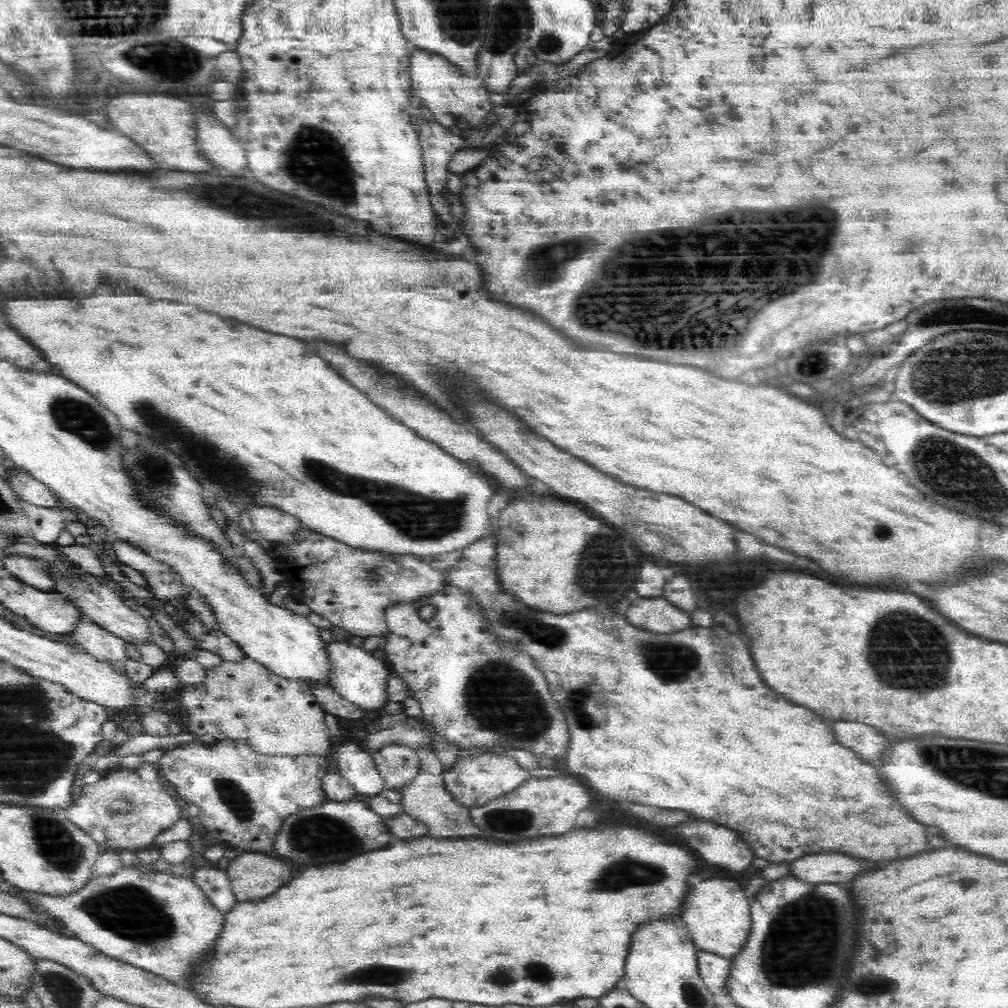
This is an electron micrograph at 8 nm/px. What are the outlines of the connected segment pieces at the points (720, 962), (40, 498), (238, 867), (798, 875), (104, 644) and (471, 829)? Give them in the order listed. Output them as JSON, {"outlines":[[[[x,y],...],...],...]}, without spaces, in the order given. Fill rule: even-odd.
{"outlines":[[[[708,951],[696,954],[697,969],[706,989],[714,996],[725,990],[730,973],[730,959]]],[[[20,467],[8,470],[4,481],[13,489],[19,500],[42,507],[54,507],[57,504],[56,495]]],[[[242,852],[226,865],[230,886],[237,900],[256,900],[272,894],[292,880],[288,863],[268,855]]],[[[816,854],[804,856],[789,864],[788,877],[808,884],[838,884],[848,882],[860,870],[872,868],[872,864],[864,864],[858,860],[850,860],[838,854]]],[[[85,619],[73,636],[80,648],[102,663],[115,666],[129,659],[124,640]]],[[[421,770],[412,782],[401,789],[401,805],[404,807],[405,814],[423,822],[429,828],[429,836],[434,838],[482,838],[484,832],[480,828],[472,825],[467,806],[458,803],[454,797],[446,791],[440,775],[433,775]]]]}

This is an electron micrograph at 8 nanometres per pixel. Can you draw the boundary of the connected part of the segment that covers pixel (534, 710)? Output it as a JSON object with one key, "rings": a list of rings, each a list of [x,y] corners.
{"rings":[[[444,586],[443,590],[431,596],[428,600],[424,599],[421,605],[432,604],[432,608],[436,608],[436,614],[432,616],[431,620],[421,620],[417,615],[417,609],[414,610],[414,605],[408,605],[403,607],[389,608],[386,613],[386,627],[388,632],[386,634],[386,650],[388,657],[388,664],[392,669],[395,676],[403,678],[408,686],[414,693],[413,698],[421,704],[422,714],[424,718],[427,718],[428,722],[434,725],[437,732],[445,736],[452,744],[455,744],[459,748],[468,749],[475,747],[486,746],[489,749],[496,748],[526,748],[526,750],[536,750],[536,748],[530,748],[538,742],[544,742],[548,744],[550,740],[546,738],[546,729],[548,724],[552,722],[554,718],[554,696],[550,692],[550,686],[548,686],[548,680],[544,676],[544,672],[536,666],[536,660],[532,658],[532,655],[527,651],[527,648],[519,640],[503,640],[497,636],[496,625],[492,625],[492,621],[488,619],[488,614],[483,608],[483,605],[477,600],[473,592],[466,588],[458,588],[454,586]]]}

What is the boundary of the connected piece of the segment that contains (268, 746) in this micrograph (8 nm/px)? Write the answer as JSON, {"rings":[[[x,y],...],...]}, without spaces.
{"rings":[[[250,658],[239,663],[223,660],[217,669],[207,671],[203,686],[188,687],[176,697],[183,708],[187,709],[186,724],[183,726],[197,738],[211,734],[217,742],[230,739],[244,741],[264,755],[326,756],[331,750],[332,735],[324,723],[325,712],[313,692],[306,685],[298,685],[270,673],[266,667]]]}

